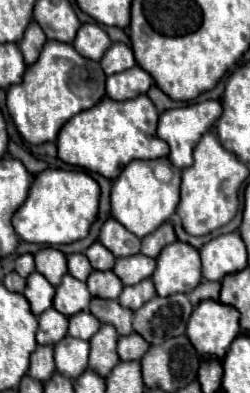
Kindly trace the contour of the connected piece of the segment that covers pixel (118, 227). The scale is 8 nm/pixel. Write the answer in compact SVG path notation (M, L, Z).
M108 218L100 230L98 238L116 258L132 256L140 252L140 238L128 232L116 218Z

